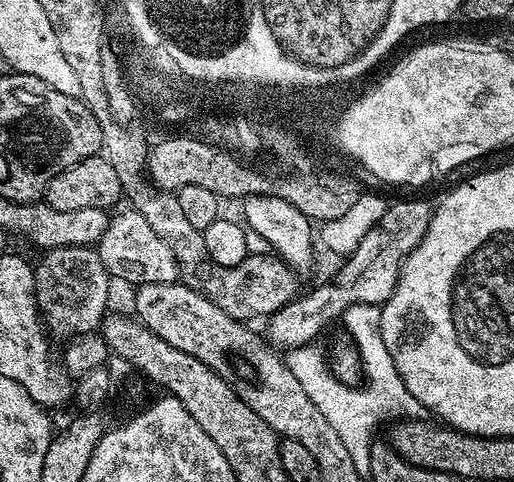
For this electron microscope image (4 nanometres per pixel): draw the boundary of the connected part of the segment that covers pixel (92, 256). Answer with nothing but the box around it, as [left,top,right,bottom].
[34,247,111,341]

